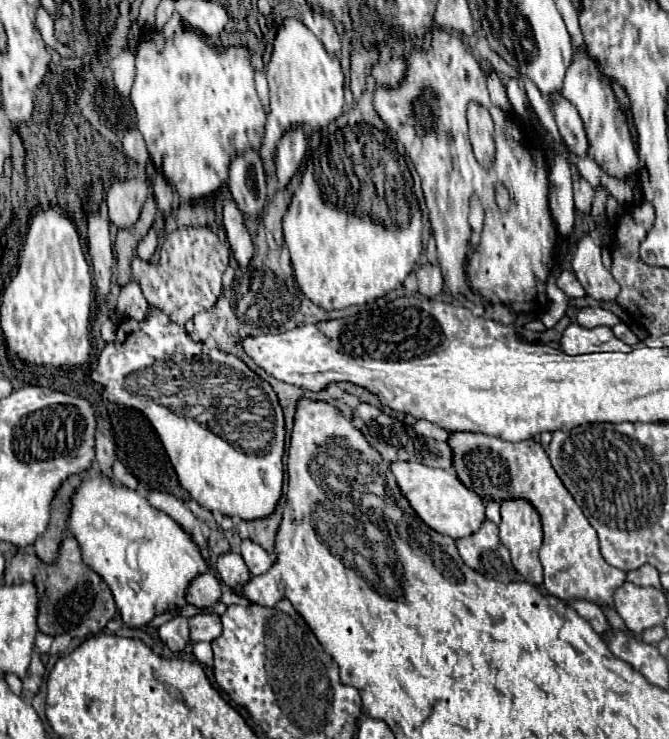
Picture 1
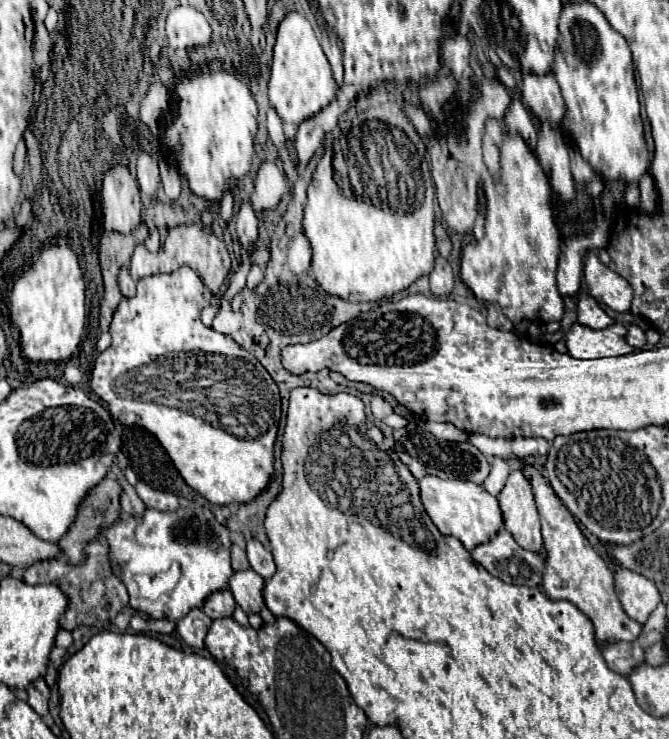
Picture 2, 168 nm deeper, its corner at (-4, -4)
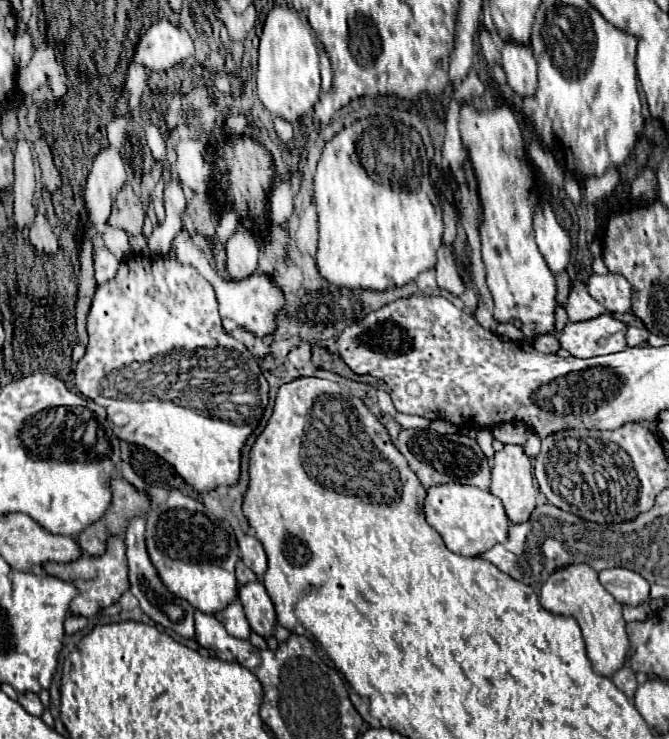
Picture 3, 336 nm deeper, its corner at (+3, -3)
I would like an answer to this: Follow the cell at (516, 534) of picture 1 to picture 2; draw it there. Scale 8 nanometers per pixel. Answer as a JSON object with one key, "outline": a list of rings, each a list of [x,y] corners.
{"outline":[[[513,470],[499,494],[499,506],[503,512],[503,528],[515,538],[515,542],[529,552],[541,552],[541,526],[535,506],[535,498],[529,482],[521,470]]]}

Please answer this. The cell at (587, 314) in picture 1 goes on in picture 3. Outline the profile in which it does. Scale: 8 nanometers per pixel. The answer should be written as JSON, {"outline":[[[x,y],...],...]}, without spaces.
{"outline":[[[576,281],[572,285],[568,303],[566,303],[566,311],[568,311],[570,321],[588,321],[588,319],[594,319],[594,317],[606,313],[606,309],[596,299],[592,299],[586,283],[582,283],[582,281]]]}

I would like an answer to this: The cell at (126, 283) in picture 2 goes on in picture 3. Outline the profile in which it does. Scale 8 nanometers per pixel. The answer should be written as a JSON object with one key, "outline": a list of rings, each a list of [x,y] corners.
{"outline":[[[96,245],[94,247],[94,279],[98,285],[110,281],[118,271],[118,259],[104,247]]]}

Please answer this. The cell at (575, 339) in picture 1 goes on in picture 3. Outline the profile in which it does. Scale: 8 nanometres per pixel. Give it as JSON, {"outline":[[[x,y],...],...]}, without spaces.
{"outline":[[[610,313],[598,315],[596,319],[566,323],[558,341],[560,347],[574,357],[586,359],[596,355],[618,353],[626,349],[626,325],[614,319]]]}

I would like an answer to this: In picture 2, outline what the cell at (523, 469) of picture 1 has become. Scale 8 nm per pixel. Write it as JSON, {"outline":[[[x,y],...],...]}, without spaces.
{"outline":[[[523,464],[523,474],[531,482],[537,510],[541,516],[541,524],[547,526],[547,544],[545,546],[545,572],[543,572],[543,590],[551,600],[567,600],[575,604],[595,626],[595,638],[599,644],[609,640],[637,640],[643,632],[643,626],[631,620],[615,594],[615,576],[613,570],[603,562],[603,558],[591,548],[587,536],[579,528],[575,516],[563,508],[563,502],[555,492],[551,492],[551,484],[543,476],[537,464]]]}

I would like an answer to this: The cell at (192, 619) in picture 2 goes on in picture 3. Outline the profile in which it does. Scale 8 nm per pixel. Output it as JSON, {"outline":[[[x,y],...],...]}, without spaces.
{"outline":[[[136,517],[136,519],[130,521],[128,531],[126,531],[126,547],[128,547],[128,549],[126,549],[126,555],[128,555],[128,569],[130,569],[130,591],[132,591],[134,597],[138,599],[140,609],[142,609],[152,621],[156,621],[158,625],[162,625],[162,627],[166,627],[166,629],[172,629],[172,631],[176,631],[176,633],[182,635],[182,637],[194,637],[194,607],[192,607],[188,601],[172,595],[172,593],[164,587],[164,583],[162,583],[156,567],[152,567],[150,555],[148,555],[148,551],[146,551],[144,517]]]}

